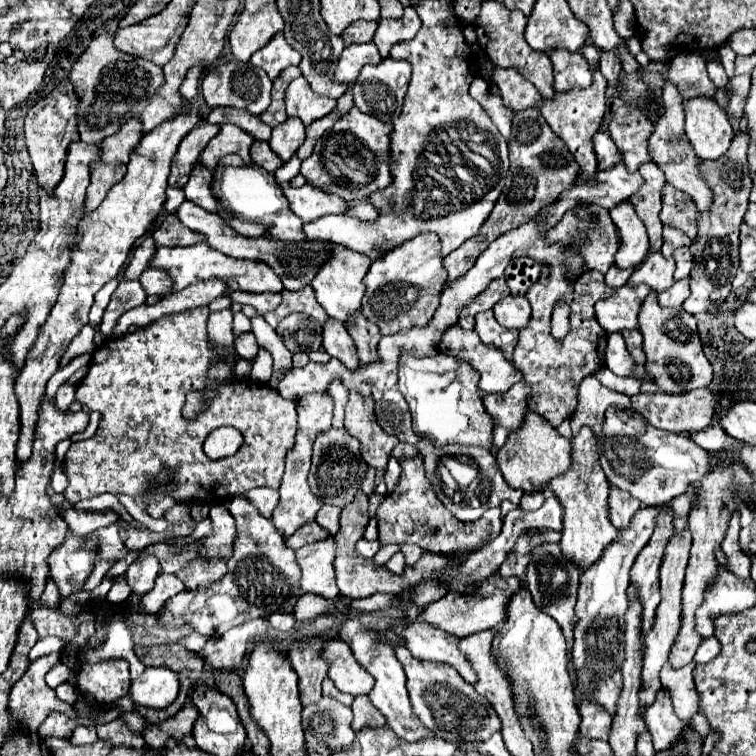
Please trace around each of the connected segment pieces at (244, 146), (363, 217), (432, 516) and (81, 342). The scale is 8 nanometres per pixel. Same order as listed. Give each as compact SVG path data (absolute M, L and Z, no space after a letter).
M224 125L220 129L220 133L208 143L208 147L200 153L198 163L210 171L216 169L218 159L228 155L228 153L236 153L242 157L244 163L252 163L248 151L252 145L252 137L248 137L248 133L244 133L242 129L236 129L234 125Z
M356 201L356 209L352 209L352 213L346 213L346 215L356 217L358 221L376 221L378 219L378 211L368 201Z
M420 455L412 459L400 459L400 465L402 465L402 475L400 475L398 485L392 493L384 497L376 513L382 545L414 543L426 551L448 555L448 553L460 553L460 551L464 553L472 545L488 543L490 539L498 537L500 527L502 527L500 509L488 509L478 521L462 523L448 509L444 509L442 501L434 495L432 485L424 475L424 461Z
M84 325L82 331L72 339L66 355L62 357L60 367L68 365L68 359L74 359L74 357L78 357L82 353L92 353L94 351L94 335L96 335L96 329L92 325Z

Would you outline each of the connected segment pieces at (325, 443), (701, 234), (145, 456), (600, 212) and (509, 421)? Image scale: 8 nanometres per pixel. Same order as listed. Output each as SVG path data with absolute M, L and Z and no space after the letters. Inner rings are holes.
M334 429L320 433L314 441L314 455L312 455L312 469L310 469L310 489L316 493L324 503L342 507L344 503L350 503L356 491L360 489L366 473L366 461L362 459L358 451L358 441L352 437L346 429Z
M742 131L742 137L734 137L732 147L720 161L702 161L700 175L708 183L712 191L712 205L708 211L698 217L698 237L690 245L690 253L694 255L694 267L690 273L690 297L682 303L682 307L696 315L704 313L712 305L720 305L726 301L732 279L740 267L738 261L738 245L740 245L740 223L744 219L748 207L748 195L752 189L752 179L748 177L748 133Z
M194 307L182 313L164 315L162 319L150 323L144 329L136 329L134 333L126 333L124 337L108 339L102 347L98 347L92 355L88 375L82 379L82 383L76 389L76 399L90 409L102 413L102 423L92 439L76 441L72 443L70 451L66 453L66 477L70 481L68 489L64 491L64 497L68 501L82 501L96 497L100 493L112 493L112 495L132 495L138 497L144 493L146 483L160 473L160 469L178 469L174 481L166 485L162 491L172 495L176 501L192 501L200 499L204 503L220 503L226 501L230 495L246 493L256 487L272 487L278 489L280 477L284 473L284 457L288 449L292 447L294 433L296 433L296 407L292 401L280 397L276 389L258 383L258 381L244 381L238 379L234 373L224 379L208 379L208 371L212 367L212 361L224 355L224 351L218 351L208 337L206 321L208 321L208 307ZM204 387L218 389L218 397L212 401L210 409L204 411L202 417L194 421L186 421L182 417L182 405L186 401L186 395L190 391L198 391ZM232 425L236 427L244 443L242 447L232 455L218 461L210 461L206 453L202 451L204 439L218 427Z
M588 205L586 209L592 219L588 221L582 221L578 219L576 211L570 209L564 213L562 221L548 231L548 245L562 245L562 247L576 247L576 251L580 253L582 257L582 269L584 271L592 271L592 269L598 269L600 273L606 273L610 267L612 267L612 257L616 255L618 251L618 243L620 243L620 237L618 237L618 231L616 231L616 225L612 223L610 219L610 213L608 209L600 209L598 205Z
M520 381L502 395L484 395L482 401L484 401L486 413L494 421L492 445L500 449L508 439L508 433L512 433L522 425L524 409L528 403L528 387Z

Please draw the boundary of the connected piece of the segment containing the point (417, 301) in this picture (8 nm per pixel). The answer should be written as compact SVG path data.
M422 233L412 241L392 249L376 259L368 271L362 313L380 325L382 335L392 335L412 327L424 327L432 321L440 305L440 293L446 283L446 269L440 255L440 239L436 233Z

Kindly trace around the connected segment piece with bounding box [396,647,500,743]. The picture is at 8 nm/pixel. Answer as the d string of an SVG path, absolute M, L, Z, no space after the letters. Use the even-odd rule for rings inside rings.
M396 647L396 657L406 673L406 689L410 693L410 701L414 713L422 719L422 723L436 733L436 737L444 741L478 741L488 739L492 733L500 731L500 719L496 711L484 697L476 693L472 685L468 685L460 673L446 663L430 663L416 659L406 647Z

